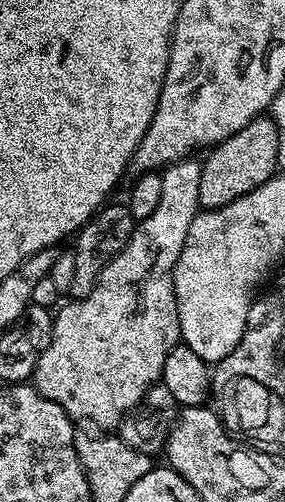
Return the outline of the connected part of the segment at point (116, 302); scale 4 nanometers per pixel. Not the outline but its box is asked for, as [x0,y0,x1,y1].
[31,156,201,428]

